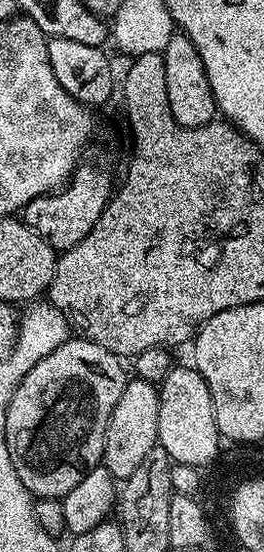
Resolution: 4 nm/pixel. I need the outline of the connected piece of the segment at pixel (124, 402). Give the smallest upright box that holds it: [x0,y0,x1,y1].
[102,377,159,481]

